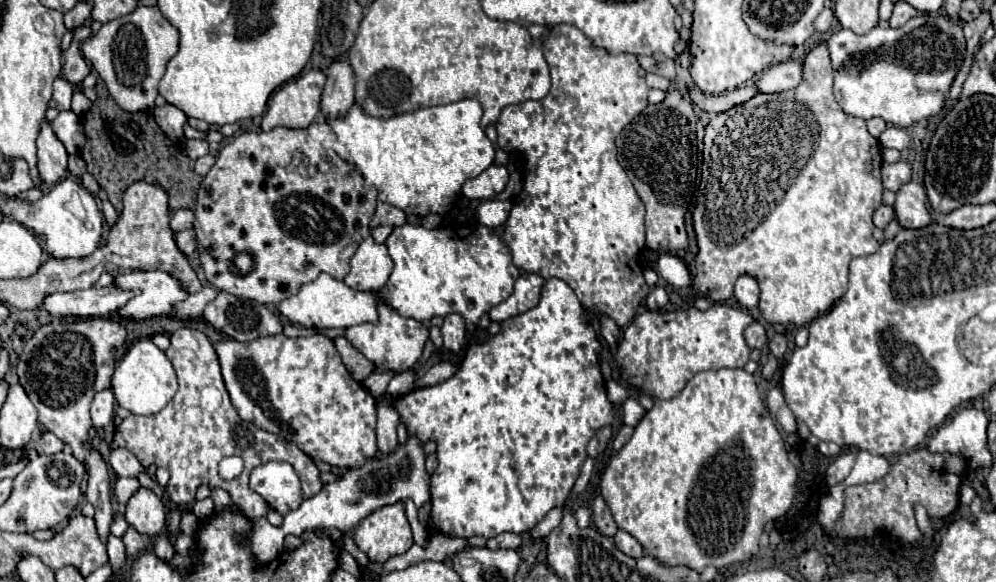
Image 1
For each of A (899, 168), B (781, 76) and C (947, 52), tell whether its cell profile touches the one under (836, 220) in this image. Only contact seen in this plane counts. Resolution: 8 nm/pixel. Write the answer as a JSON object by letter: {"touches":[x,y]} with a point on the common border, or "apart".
{"A":{"touches":[881,177]},"B":{"touches":[790,88]},"C":{"touches":[832,87]}}

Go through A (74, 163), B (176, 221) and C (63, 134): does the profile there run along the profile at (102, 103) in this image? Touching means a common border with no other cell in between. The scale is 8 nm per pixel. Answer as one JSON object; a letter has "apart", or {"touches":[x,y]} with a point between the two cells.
{"A":{"touches":[84,161]},"B":{"touches":[184,208]},"C":{"touches":[84,133]}}

